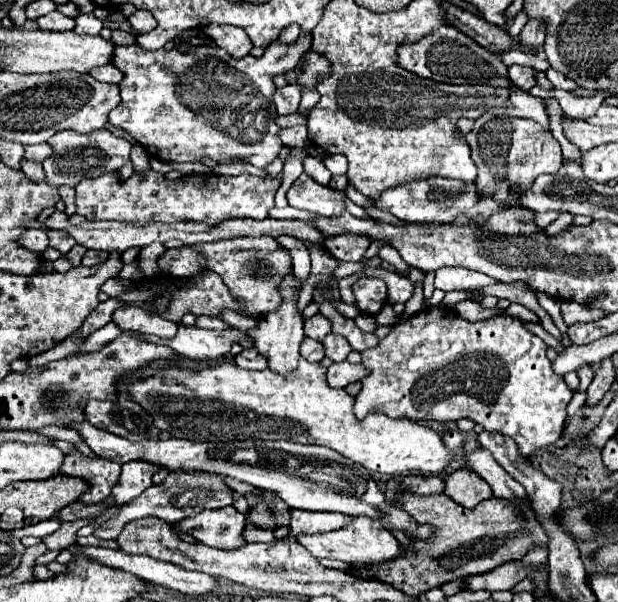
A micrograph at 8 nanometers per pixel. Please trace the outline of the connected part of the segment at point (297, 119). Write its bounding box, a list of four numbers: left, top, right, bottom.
[276,113,306,127]

